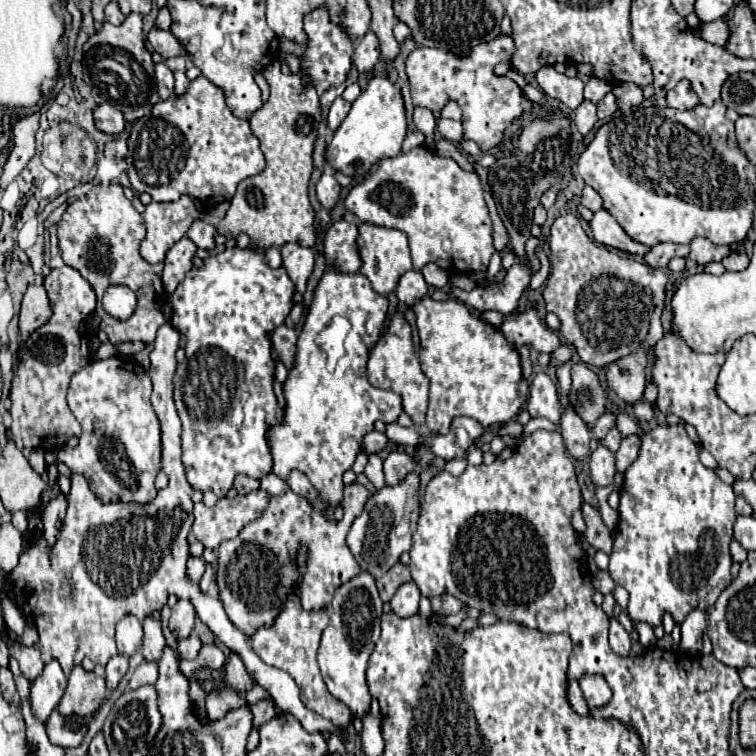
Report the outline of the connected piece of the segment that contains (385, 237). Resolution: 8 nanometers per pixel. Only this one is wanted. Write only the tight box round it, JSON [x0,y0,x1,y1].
[359,226,411,294]

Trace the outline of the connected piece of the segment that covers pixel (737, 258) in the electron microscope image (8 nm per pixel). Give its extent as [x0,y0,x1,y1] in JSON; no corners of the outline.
[723,250,749,272]

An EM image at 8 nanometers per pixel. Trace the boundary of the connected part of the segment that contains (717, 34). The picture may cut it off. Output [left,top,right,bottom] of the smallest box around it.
[697,18,729,46]

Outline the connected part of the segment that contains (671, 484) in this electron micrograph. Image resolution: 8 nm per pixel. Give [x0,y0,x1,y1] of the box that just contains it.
[609,424,737,628]

